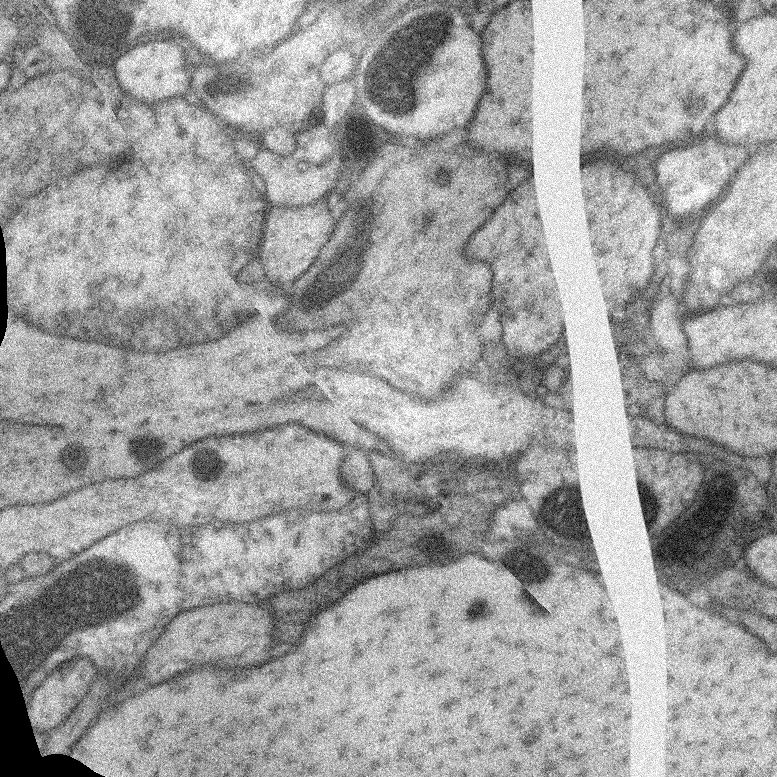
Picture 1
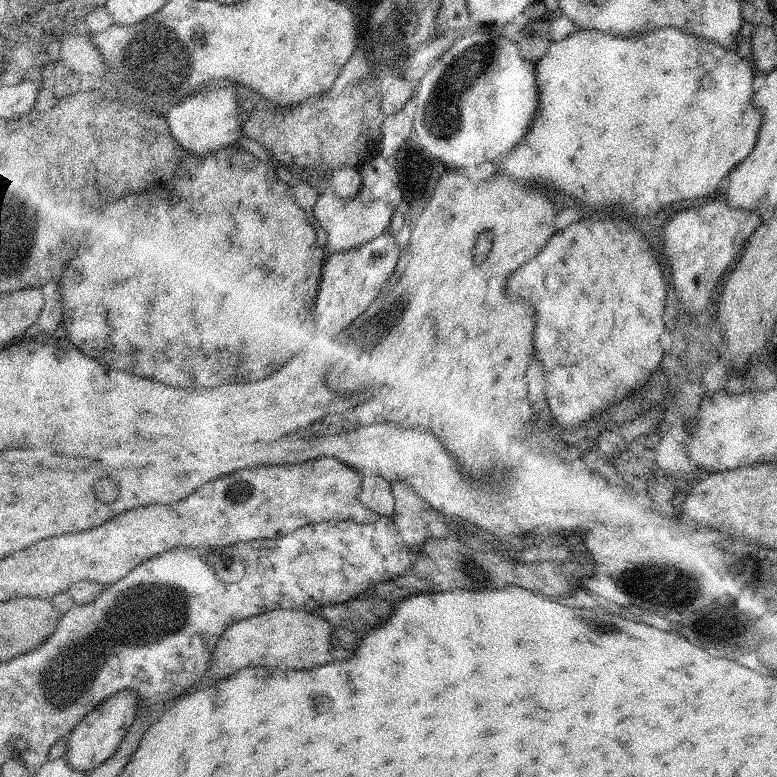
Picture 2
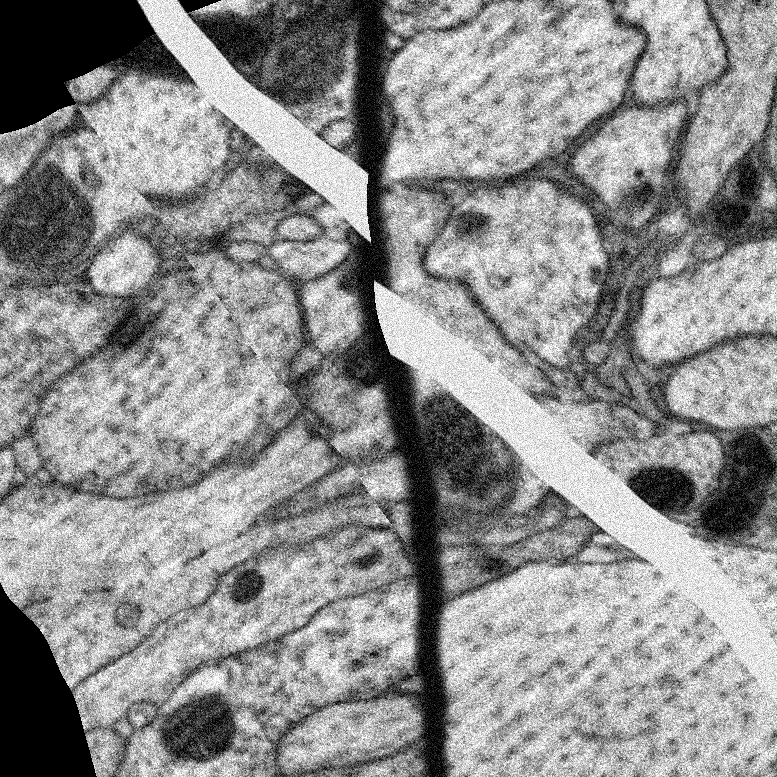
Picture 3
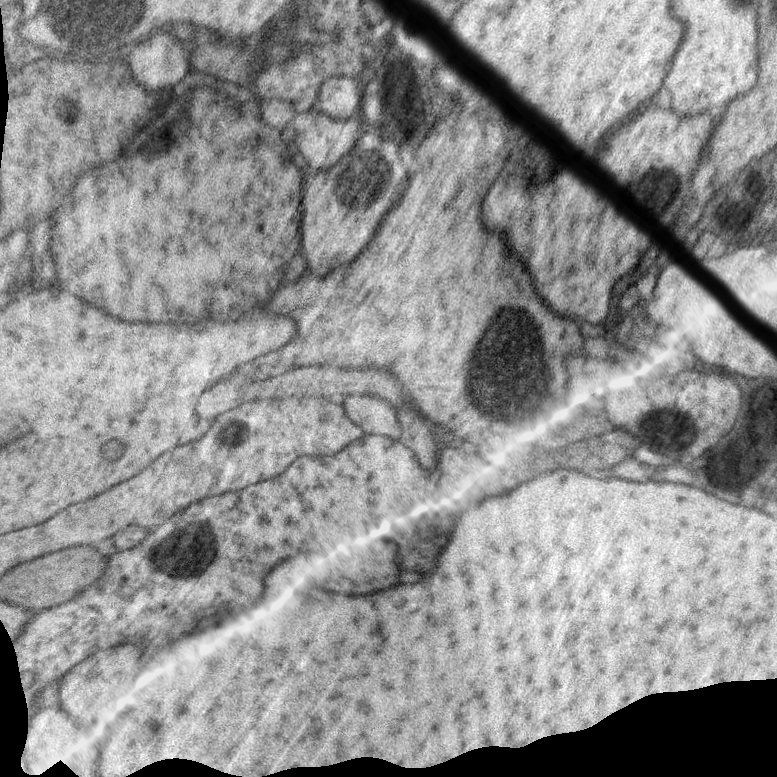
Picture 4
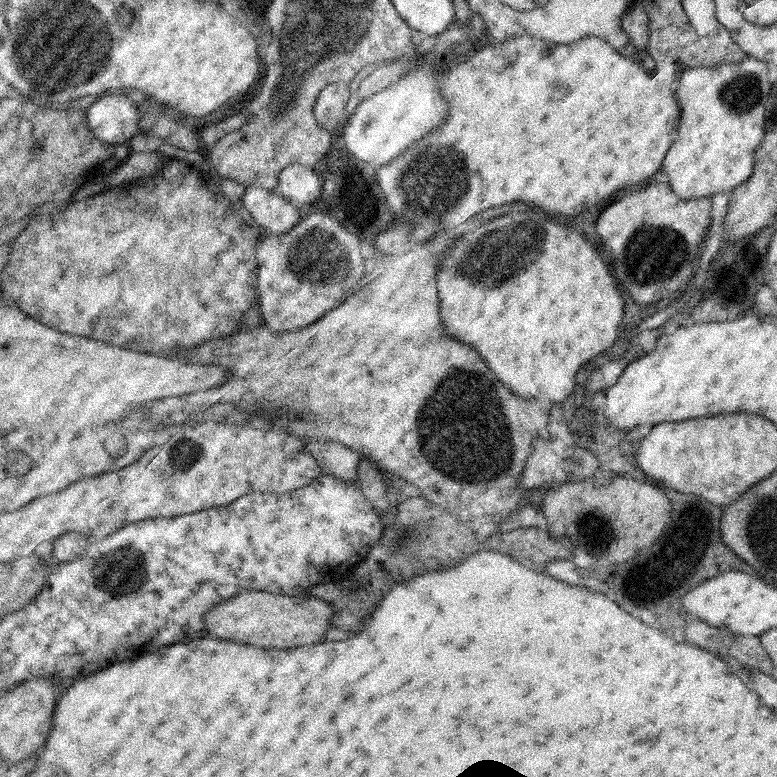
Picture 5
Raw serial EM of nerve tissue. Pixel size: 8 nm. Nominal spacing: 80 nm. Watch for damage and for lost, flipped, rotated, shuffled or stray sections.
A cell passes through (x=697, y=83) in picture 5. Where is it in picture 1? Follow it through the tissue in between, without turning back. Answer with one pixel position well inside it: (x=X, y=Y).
(x=765, y=99)

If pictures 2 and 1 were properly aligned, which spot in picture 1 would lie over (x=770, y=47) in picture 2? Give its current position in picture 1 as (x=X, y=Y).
(x=736, y=2)

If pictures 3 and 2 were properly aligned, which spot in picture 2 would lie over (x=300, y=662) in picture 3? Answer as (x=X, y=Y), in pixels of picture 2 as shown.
(x=270, y=567)

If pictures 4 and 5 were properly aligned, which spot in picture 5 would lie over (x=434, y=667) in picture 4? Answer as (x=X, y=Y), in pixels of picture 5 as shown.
(x=327, y=724)

